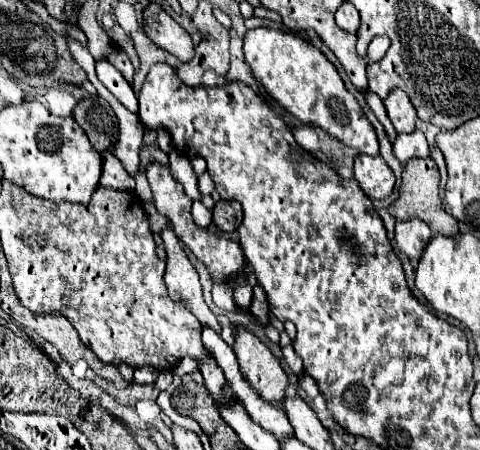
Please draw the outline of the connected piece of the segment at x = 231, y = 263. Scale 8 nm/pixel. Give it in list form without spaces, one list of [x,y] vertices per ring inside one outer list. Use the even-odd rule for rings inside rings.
[[[151,163],[145,171],[147,179],[149,179],[149,185],[151,185],[151,191],[153,191],[153,203],[157,207],[159,213],[163,213],[169,223],[171,223],[171,229],[175,231],[175,235],[179,237],[179,241],[191,249],[191,253],[207,267],[209,275],[211,275],[211,281],[213,283],[231,283],[233,279],[239,277],[239,273],[245,269],[245,255],[241,251],[241,245],[233,239],[225,239],[225,237],[217,237],[213,233],[209,233],[207,229],[201,229],[195,221],[193,221],[193,215],[191,215],[191,199],[185,195],[181,183],[177,183],[171,173],[169,173],[169,167],[163,167],[159,163]]]

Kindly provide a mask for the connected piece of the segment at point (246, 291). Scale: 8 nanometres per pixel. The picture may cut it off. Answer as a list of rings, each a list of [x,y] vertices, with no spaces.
[[[243,285],[234,289],[234,299],[236,303],[244,308],[251,304],[253,289],[250,285]]]

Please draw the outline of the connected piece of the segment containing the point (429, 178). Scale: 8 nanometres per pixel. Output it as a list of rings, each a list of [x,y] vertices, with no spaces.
[[[431,157],[427,159],[413,159],[405,165],[403,169],[403,183],[399,189],[399,199],[389,207],[389,213],[397,219],[397,221],[407,221],[413,217],[419,217],[421,221],[425,221],[429,225],[429,229],[433,233],[441,233],[445,237],[451,235],[459,235],[459,227],[457,221],[443,211],[441,207],[441,197],[439,197],[439,171],[437,165]]]

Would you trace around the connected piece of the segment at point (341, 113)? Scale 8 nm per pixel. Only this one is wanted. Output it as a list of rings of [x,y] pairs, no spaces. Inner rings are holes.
[[[251,29],[245,35],[245,59],[253,77],[265,91],[301,123],[321,127],[333,139],[353,147],[357,153],[379,155],[379,141],[357,99],[345,89],[335,65],[305,39],[279,29]]]

